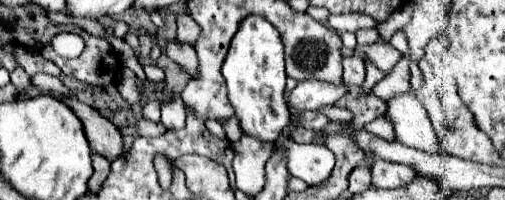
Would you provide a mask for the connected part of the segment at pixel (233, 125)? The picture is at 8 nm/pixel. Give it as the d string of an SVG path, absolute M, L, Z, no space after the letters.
M237 115L235 117L229 117L227 119L227 123L223 125L223 129L225 129L225 133L227 133L227 137L229 137L229 141L239 141L241 137L245 137L247 133L245 131L241 131L241 123L239 123L239 119L237 119Z

